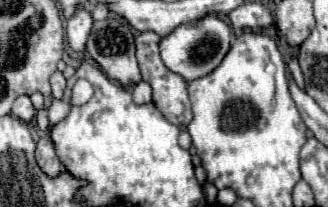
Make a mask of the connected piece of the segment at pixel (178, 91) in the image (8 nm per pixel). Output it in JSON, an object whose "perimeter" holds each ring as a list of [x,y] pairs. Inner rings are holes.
{"perimeter":[[[140,32],[134,40],[136,40],[136,58],[138,58],[138,64],[140,64],[142,80],[152,86],[152,102],[156,104],[156,108],[164,114],[164,118],[168,122],[176,124],[178,128],[186,128],[190,124],[190,120],[192,120],[192,110],[190,110],[186,80],[182,76],[170,72],[164,66],[164,62],[160,60],[160,54],[158,54],[160,36],[156,36],[154,32]]]}

